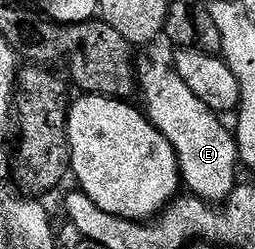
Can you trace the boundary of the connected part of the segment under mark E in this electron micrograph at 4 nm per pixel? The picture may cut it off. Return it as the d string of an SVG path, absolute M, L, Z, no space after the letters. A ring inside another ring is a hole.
M157 61L142 62L137 73L141 95L143 91L144 112L173 145L184 186L204 202L212 205L226 202L239 181L239 148L232 130L226 128L220 120L222 118L185 85L172 66Z

